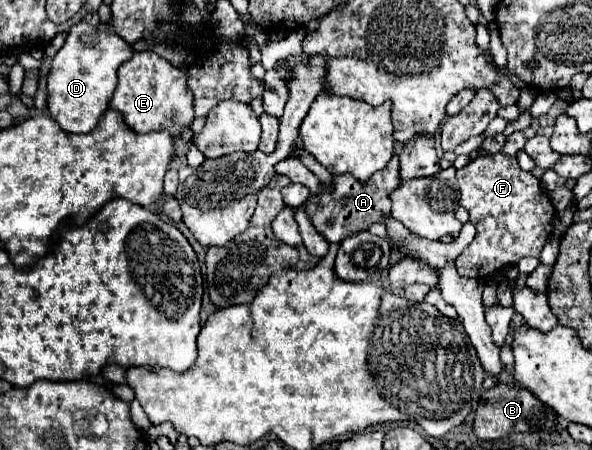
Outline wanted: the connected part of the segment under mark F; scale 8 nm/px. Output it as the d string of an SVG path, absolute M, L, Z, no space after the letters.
M521 132L507 136L505 146L493 156L481 156L457 170L461 188L461 206L469 212L469 220L477 228L475 240L455 258L455 268L465 278L489 278L523 256L539 258L547 238L553 232L555 206L541 188L539 178L525 172L517 164L517 152L525 146L527 138Z

